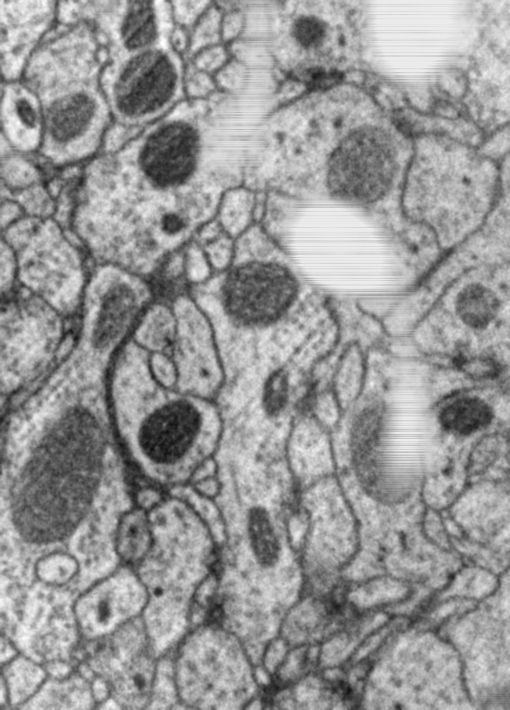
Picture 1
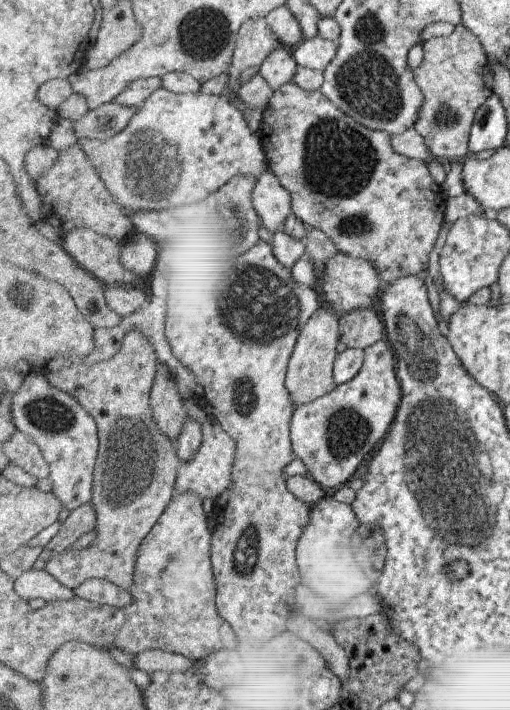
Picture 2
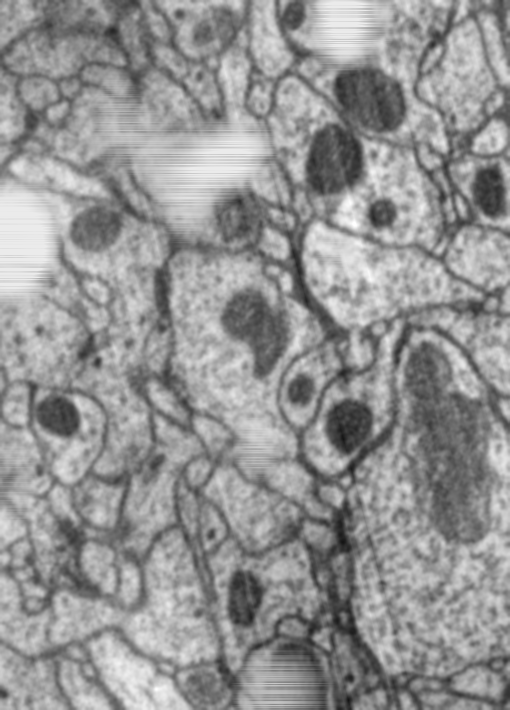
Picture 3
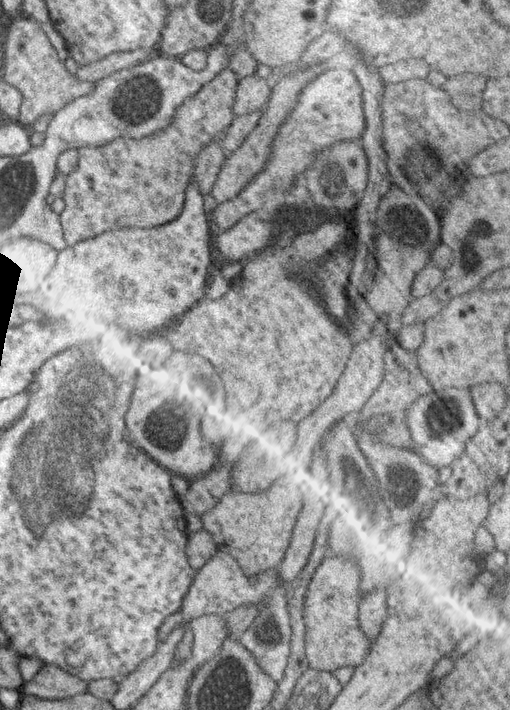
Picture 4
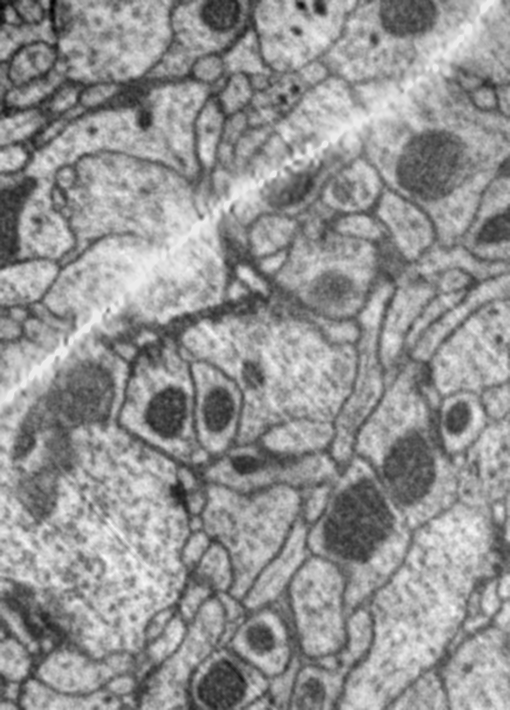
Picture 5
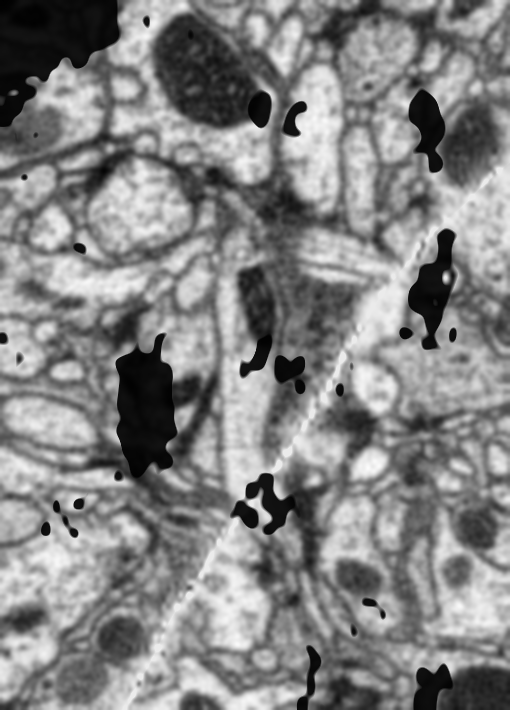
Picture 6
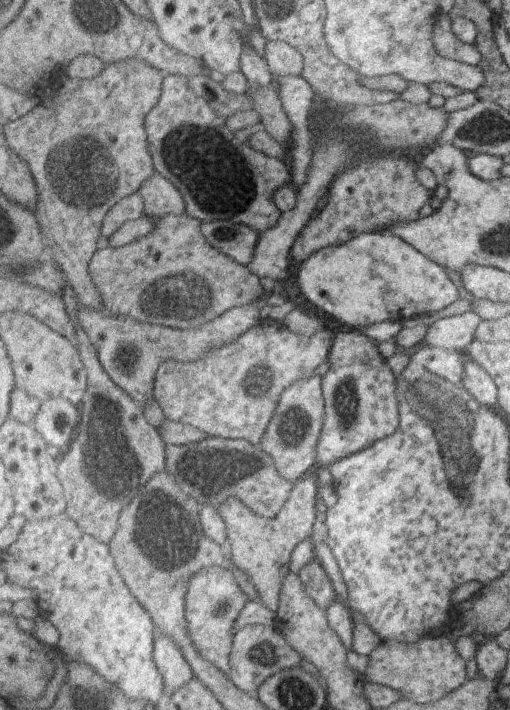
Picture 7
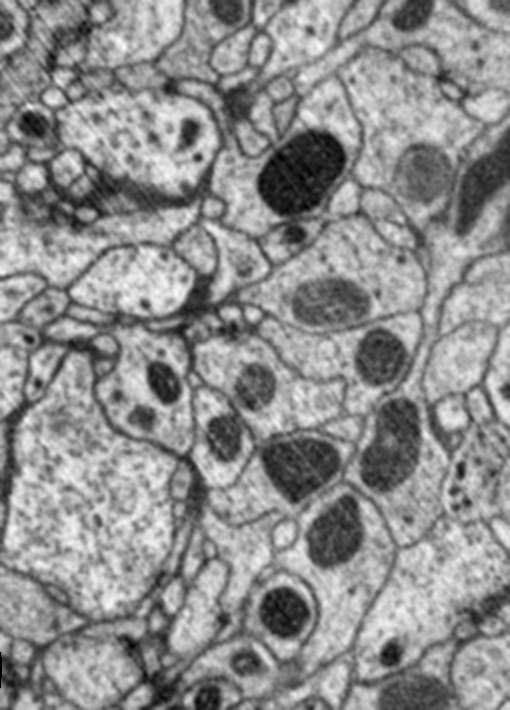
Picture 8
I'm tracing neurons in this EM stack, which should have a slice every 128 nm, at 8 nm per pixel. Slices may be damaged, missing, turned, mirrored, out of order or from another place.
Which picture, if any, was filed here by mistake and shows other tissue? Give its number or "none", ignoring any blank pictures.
6

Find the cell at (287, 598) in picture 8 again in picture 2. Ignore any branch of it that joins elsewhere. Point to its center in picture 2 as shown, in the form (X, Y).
(174, 606)

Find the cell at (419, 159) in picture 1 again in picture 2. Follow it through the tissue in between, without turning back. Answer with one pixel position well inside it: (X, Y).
(71, 198)

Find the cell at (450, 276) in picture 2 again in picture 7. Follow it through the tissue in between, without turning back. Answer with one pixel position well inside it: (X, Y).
(484, 283)

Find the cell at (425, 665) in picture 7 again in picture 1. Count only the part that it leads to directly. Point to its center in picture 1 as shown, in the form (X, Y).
(23, 679)

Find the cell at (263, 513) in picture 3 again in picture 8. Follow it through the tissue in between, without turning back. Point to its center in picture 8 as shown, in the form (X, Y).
(248, 548)

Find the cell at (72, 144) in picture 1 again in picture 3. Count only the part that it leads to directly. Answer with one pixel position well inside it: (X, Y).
(458, 86)

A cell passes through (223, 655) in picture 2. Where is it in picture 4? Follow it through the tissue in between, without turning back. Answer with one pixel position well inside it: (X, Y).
(314, 693)

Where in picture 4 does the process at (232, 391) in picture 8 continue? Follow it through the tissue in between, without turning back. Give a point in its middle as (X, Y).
(271, 336)

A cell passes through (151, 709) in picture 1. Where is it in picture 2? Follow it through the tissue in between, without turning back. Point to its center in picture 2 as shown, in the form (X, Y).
(323, 642)

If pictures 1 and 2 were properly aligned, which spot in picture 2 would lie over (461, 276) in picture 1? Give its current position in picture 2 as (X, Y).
(48, 276)

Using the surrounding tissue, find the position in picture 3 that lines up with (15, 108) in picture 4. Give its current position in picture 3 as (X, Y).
(488, 112)

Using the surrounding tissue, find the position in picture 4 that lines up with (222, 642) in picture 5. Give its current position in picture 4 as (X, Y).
(223, 650)

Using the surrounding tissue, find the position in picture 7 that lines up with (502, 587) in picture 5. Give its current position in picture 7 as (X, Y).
(12, 591)

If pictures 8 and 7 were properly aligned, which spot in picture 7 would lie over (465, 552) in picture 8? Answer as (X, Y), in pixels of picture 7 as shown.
(44, 552)

